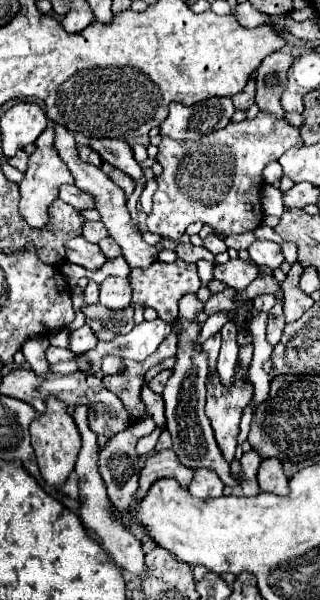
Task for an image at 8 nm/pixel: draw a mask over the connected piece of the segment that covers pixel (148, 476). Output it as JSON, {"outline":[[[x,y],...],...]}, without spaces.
{"outline":[[[163,450],[153,454],[151,458],[147,458],[145,466],[141,468],[141,476],[139,476],[139,492],[137,498],[143,498],[143,494],[147,494],[149,486],[157,480],[157,478],[177,478],[177,482],[181,482],[181,486],[189,486],[189,478],[193,478],[193,470],[181,466],[179,458],[175,458],[173,450]]]}

